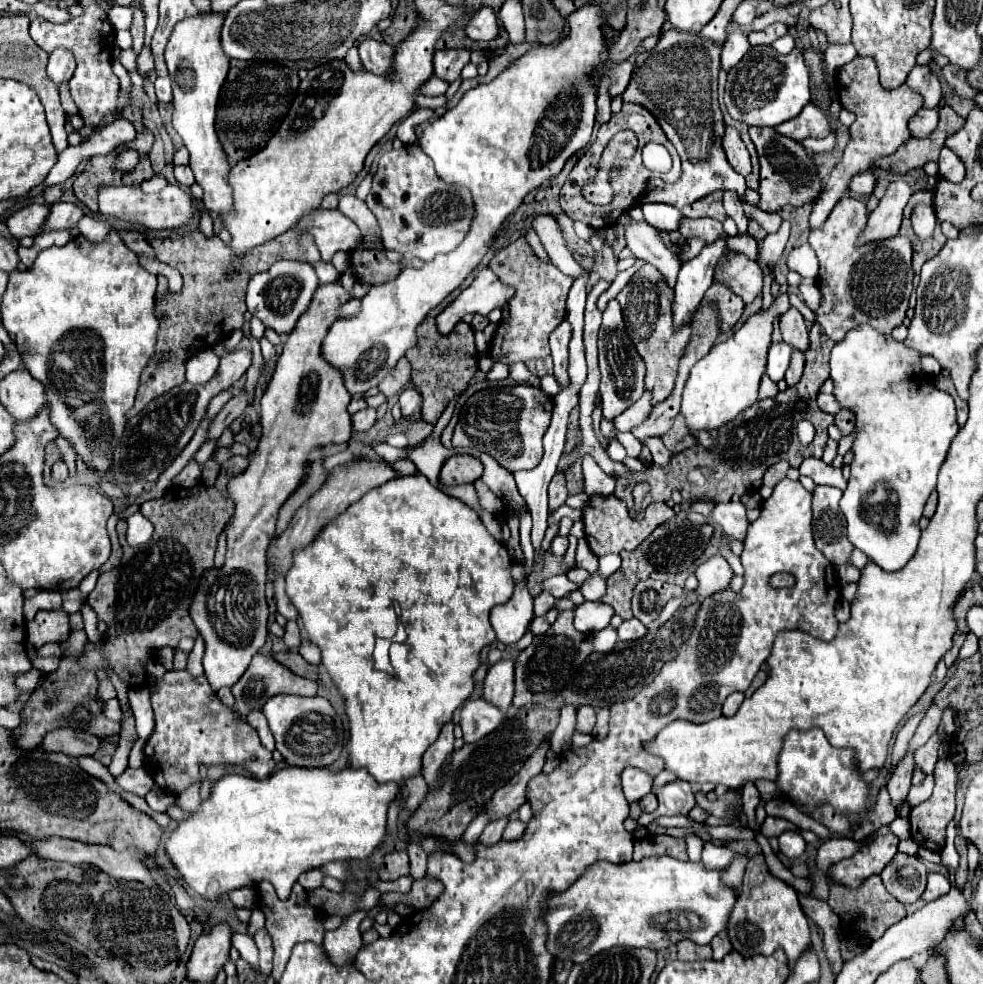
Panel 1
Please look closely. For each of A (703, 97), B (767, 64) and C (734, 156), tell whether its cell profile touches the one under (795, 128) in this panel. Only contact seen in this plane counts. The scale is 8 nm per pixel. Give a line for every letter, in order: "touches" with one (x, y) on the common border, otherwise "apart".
A: apart
B: touches (794, 116)
C: apart

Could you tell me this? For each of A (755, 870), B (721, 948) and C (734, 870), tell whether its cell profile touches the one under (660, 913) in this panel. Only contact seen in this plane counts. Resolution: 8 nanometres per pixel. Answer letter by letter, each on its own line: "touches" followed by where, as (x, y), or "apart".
A: touches (733, 908)
B: touches (717, 934)
C: touches (726, 882)

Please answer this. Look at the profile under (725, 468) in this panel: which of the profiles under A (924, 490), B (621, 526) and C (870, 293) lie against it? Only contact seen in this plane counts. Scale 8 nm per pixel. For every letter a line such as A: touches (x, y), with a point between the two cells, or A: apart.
A: touches (829, 359)
B: touches (656, 501)
C: touches (824, 331)

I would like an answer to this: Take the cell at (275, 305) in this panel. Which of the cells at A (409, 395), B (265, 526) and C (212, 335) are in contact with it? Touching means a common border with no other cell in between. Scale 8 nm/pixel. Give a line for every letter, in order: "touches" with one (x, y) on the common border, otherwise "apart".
A: apart
B: touches (305, 311)
C: touches (266, 270)

